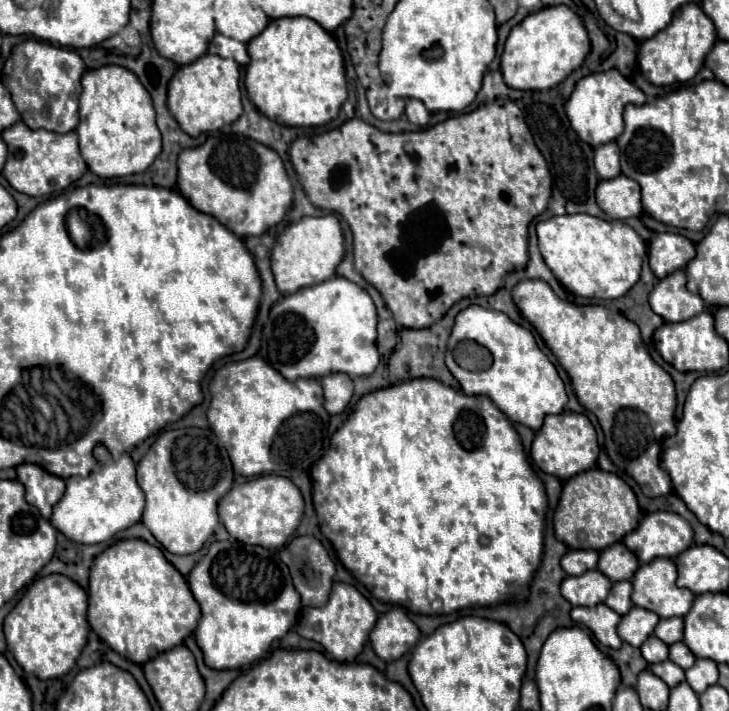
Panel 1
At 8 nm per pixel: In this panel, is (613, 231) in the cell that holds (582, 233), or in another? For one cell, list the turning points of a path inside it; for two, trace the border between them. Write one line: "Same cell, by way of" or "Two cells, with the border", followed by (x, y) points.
Same cell, by way of (588, 243), (618, 249)

